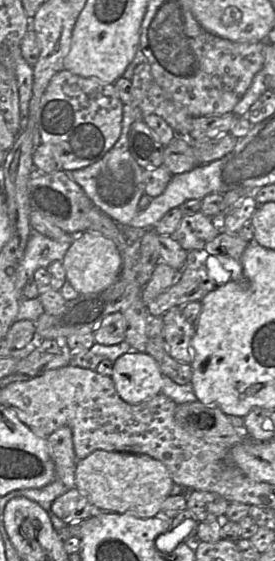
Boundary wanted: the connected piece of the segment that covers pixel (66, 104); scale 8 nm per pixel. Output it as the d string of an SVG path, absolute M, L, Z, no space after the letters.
M62 70L51 78L38 106L40 141L56 153L62 171L83 169L99 161L117 142L122 129L122 108L113 84Z

